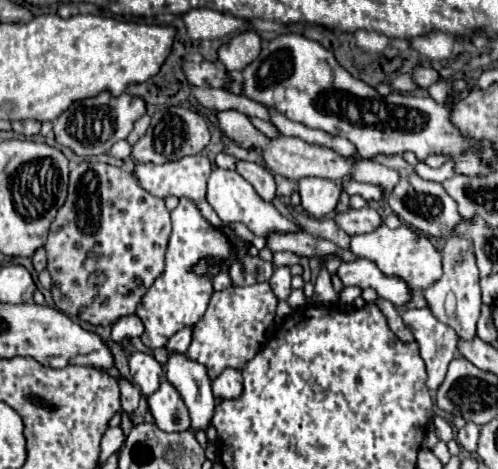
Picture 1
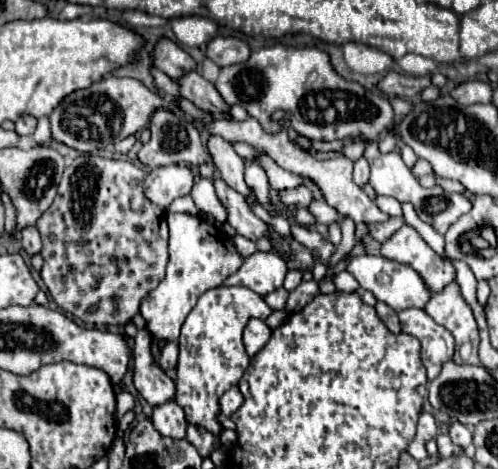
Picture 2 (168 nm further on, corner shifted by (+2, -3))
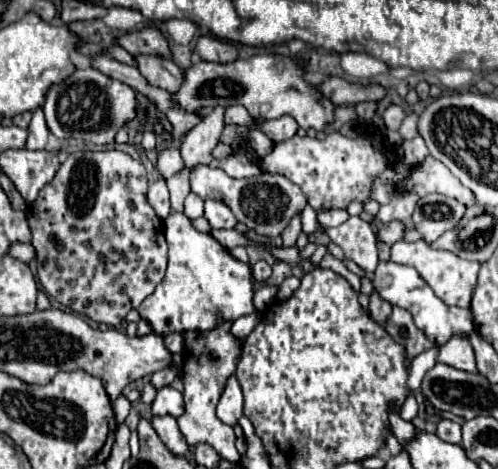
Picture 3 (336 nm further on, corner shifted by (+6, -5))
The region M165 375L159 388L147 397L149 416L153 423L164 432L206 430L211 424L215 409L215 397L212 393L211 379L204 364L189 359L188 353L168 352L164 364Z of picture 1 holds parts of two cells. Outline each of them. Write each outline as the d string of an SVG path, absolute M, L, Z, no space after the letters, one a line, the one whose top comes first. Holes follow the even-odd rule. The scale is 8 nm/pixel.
M168 352L163 369L168 383L184 399L191 418L191 431L206 430L215 409L208 369L204 364L189 359L188 353L178 352Z
M166 377L161 379L159 388L147 400L149 416L154 416L151 421L160 430L171 433L191 429L191 418L184 399Z

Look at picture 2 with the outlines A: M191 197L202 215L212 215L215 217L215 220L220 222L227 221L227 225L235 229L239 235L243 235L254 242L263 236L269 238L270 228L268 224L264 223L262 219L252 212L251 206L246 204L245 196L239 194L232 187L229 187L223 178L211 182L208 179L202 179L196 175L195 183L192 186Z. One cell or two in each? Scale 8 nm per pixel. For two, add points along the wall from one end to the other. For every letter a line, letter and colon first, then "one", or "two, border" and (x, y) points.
A: two, border (213, 182), (216, 198), (224, 209), (227, 220)

